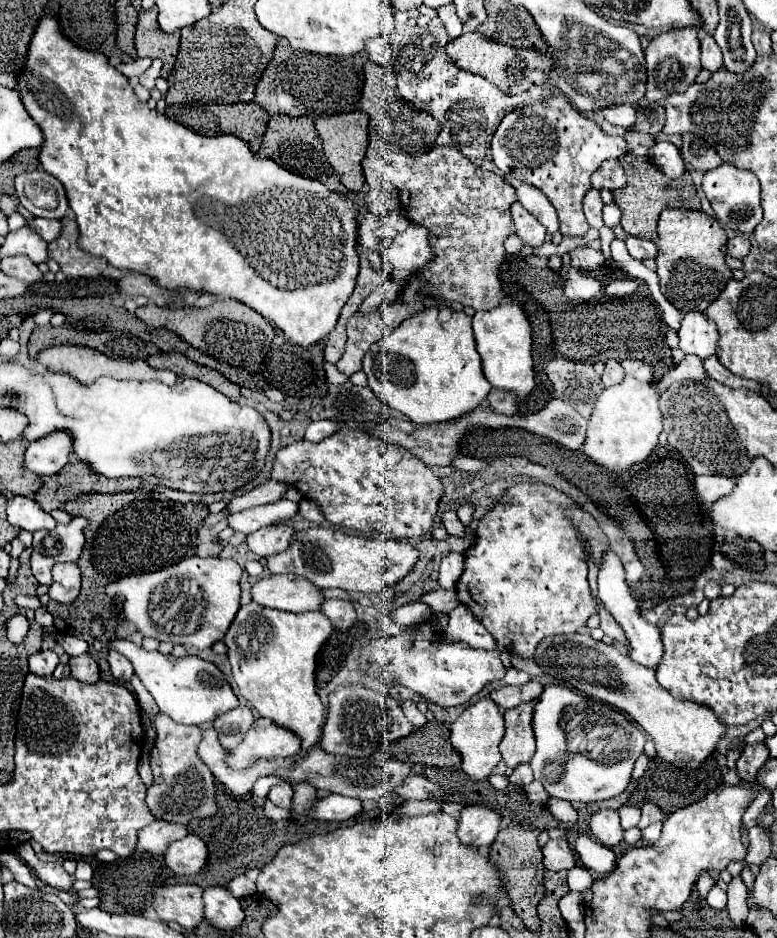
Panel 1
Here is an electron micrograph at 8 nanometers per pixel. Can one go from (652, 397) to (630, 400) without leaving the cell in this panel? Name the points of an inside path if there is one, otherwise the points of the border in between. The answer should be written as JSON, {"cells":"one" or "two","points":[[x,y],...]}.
{"cells":"one","points":[[641,394]]}

